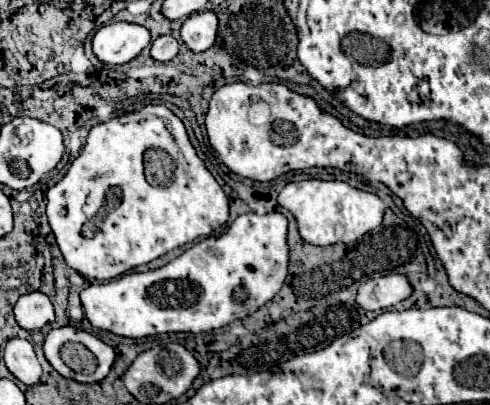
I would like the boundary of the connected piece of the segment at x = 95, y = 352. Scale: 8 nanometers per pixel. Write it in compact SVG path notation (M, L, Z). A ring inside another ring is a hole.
M55 327L47 333L45 343L45 357L53 365L53 369L63 375L65 379L75 379L79 383L97 383L107 377L113 361L115 361L115 351L97 339L95 335L77 329L77 327Z

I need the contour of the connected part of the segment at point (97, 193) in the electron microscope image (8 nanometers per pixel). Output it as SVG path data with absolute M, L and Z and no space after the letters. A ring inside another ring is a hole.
M145 105L137 113L115 117L111 121L105 121L105 123L95 125L89 131L87 143L81 149L81 155L73 161L73 165L67 171L67 175L57 185L53 185L47 191L47 217L49 217L51 231L53 231L55 239L57 239L57 245L61 249L67 265L71 269L79 271L87 279L101 279L101 281L105 281L105 279L115 279L115 277L123 275L125 271L129 271L133 267L145 265L145 263L149 263L149 261L165 255L167 251L175 249L175 247L181 247L185 243L191 243L191 241L195 241L199 237L207 237L211 231L223 227L229 221L229 199L227 199L225 191L221 189L221 185L215 181L215 177L209 173L209 169L205 167L205 163L195 153L183 121L171 109L167 109L165 105Z

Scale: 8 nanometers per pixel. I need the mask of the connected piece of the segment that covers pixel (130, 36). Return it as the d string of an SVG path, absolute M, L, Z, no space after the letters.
M127 21L103 25L93 35L93 53L107 65L123 65L137 57L151 43L147 27Z

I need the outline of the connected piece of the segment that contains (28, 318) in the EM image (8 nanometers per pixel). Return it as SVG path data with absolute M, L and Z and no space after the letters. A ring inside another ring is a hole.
M41 291L25 293L15 303L15 319L27 331L39 331L49 323L55 323L55 311L51 299Z

